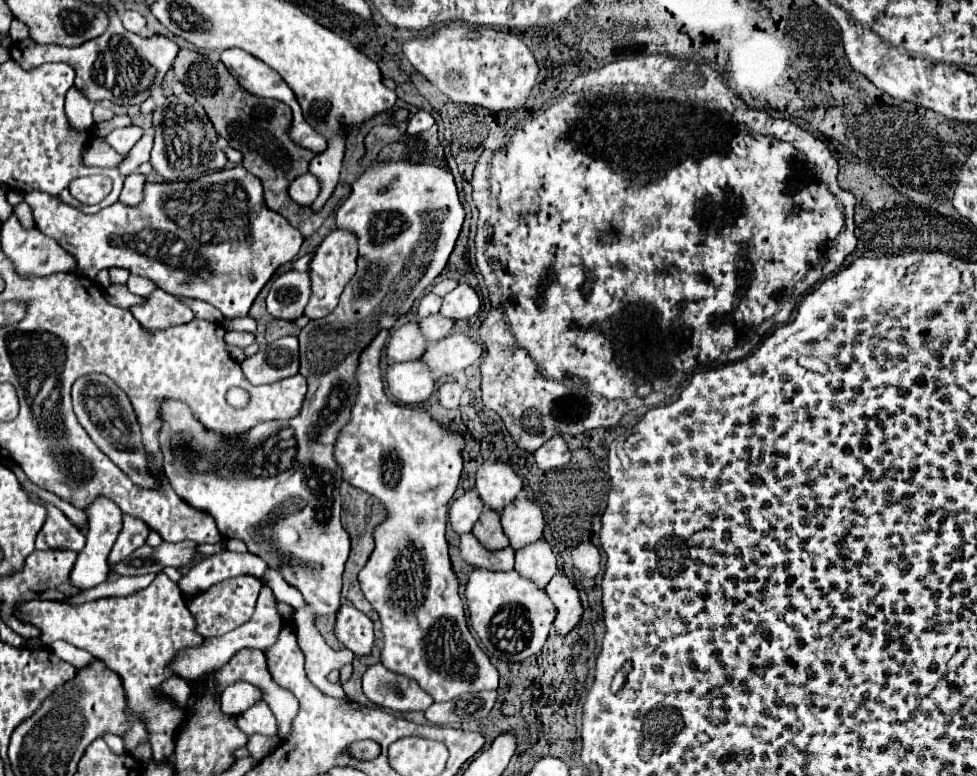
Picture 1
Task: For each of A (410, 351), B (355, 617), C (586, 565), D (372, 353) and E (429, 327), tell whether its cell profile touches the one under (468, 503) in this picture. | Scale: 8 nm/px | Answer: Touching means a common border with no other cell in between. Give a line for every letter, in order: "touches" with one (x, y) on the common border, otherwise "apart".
A: apart
B: apart
C: apart
D: touches (448, 509)
E: apart

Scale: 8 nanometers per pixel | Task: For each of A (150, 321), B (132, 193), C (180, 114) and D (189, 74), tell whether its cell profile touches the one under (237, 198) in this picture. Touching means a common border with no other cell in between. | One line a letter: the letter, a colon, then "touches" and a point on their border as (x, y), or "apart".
A: touches (166, 292)
B: touches (138, 204)
C: touches (197, 177)
D: touches (267, 205)

